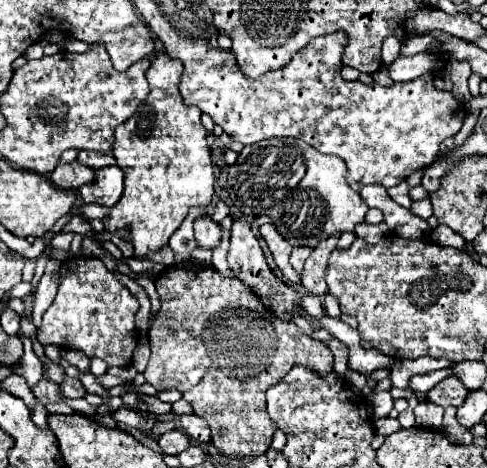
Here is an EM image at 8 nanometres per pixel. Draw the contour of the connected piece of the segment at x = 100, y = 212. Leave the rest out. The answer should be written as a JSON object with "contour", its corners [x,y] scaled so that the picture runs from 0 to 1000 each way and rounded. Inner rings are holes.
{"contour":[[[341,113],[316,118],[308,126],[308,147],[300,152],[300,169],[308,177],[308,199],[296,212],[296,220],[275,237],[275,246],[255,259],[251,267],[238,271],[238,301],[234,301],[234,335],[238,353],[255,365],[255,412],[246,429],[230,442],[201,442],[201,438],[168,438],[160,459],[172,464],[177,472],[189,468],[209,468],[226,481],[214,476],[214,489],[230,498],[230,481],[242,494],[242,506],[267,506],[275,524],[275,549],[296,549],[308,536],[324,536],[329,528],[345,524],[349,502],[374,481],[378,464],[386,459],[386,447],[398,438],[431,438],[435,417],[439,417],[439,374],[435,374],[435,335],[423,310],[423,276],[411,263],[411,233],[402,229],[382,229],[366,177],[374,160],[374,139],[370,130],[345,122]]]}

